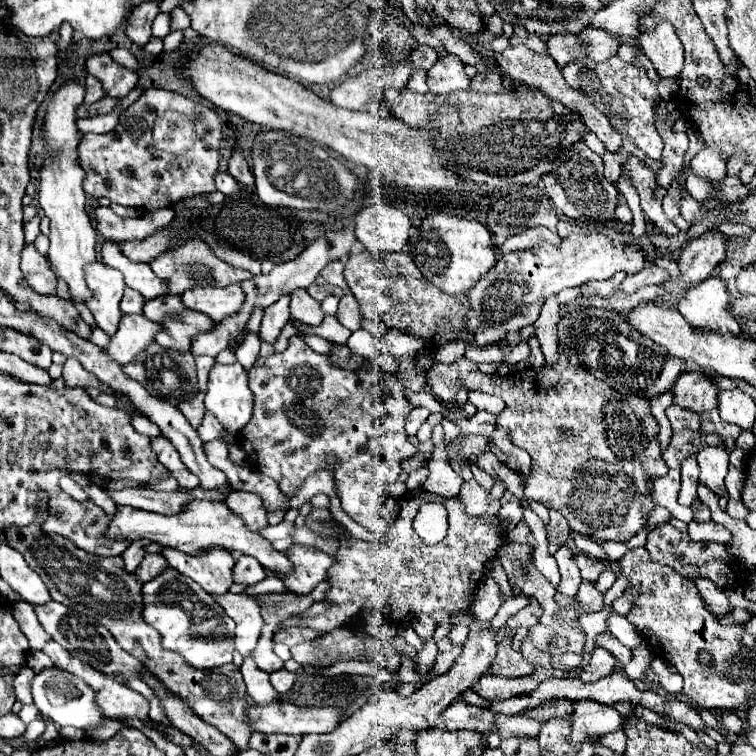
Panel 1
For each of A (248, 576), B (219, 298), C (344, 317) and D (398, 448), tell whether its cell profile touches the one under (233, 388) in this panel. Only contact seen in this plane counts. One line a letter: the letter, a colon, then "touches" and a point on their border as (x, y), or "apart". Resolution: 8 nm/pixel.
A: apart
B: apart
C: apart
D: touches (253, 402)

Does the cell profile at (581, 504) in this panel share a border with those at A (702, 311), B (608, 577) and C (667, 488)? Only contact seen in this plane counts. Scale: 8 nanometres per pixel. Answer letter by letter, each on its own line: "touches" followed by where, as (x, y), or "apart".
A: apart
B: apart
C: touches (651, 485)

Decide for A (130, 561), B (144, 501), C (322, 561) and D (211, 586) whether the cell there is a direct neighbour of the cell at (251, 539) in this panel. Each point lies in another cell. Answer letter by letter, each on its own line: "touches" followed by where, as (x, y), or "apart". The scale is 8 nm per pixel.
A: touches (140, 539)
B: touches (155, 511)
C: touches (292, 566)
D: touches (200, 551)

